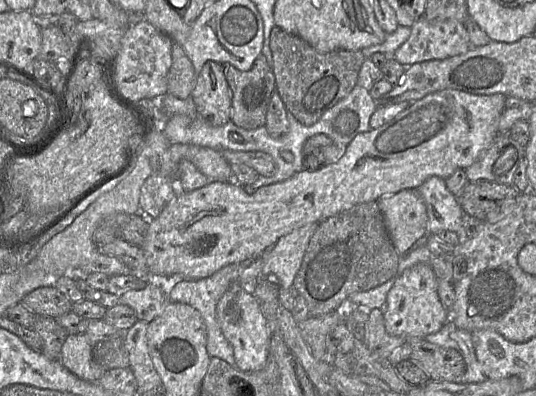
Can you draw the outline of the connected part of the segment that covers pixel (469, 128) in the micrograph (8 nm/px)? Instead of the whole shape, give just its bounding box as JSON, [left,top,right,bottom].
[142,89,507,279]

